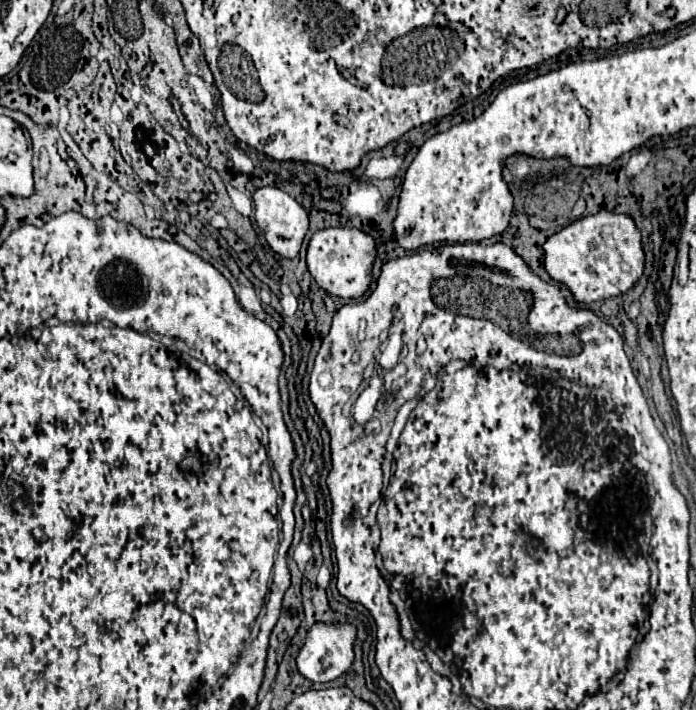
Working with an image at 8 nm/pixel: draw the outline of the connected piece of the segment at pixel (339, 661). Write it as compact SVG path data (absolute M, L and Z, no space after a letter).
M314 624L306 636L306 642L296 658L298 672L312 682L330 682L342 676L354 660L356 628L352 624Z

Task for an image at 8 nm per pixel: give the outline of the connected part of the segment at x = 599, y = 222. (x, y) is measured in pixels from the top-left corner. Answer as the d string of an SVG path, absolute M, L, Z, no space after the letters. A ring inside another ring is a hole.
M606 210L580 218L558 234L550 236L544 252L548 274L566 284L574 294L574 300L580 304L590 304L628 292L644 270L642 238L636 224L626 214L614 214Z

